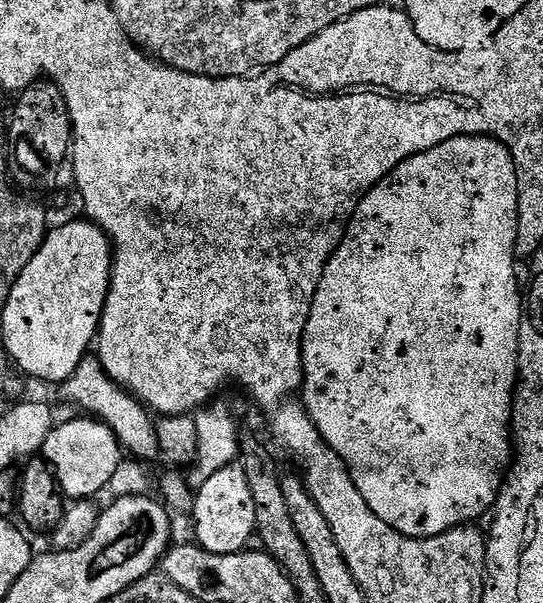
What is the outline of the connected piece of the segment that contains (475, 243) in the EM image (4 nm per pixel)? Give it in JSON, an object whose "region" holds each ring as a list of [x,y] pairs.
{"region":[[[467,135],[464,137],[454,137],[442,145],[435,145],[432,149],[427,149],[424,153],[417,153],[415,157],[410,157],[403,161],[397,169],[388,177],[383,177],[361,201],[358,202],[354,216],[351,217],[349,225],[346,226],[346,233],[342,236],[338,249],[330,256],[329,263],[324,267],[324,275],[318,284],[318,290],[314,296],[314,302],[310,308],[310,318],[306,324],[306,330],[302,336],[302,372],[304,380],[300,390],[300,400],[310,413],[310,418],[314,420],[314,425],[320,431],[320,435],[333,447],[339,457],[346,462],[352,479],[364,495],[368,507],[388,523],[396,531],[400,531],[409,537],[435,537],[441,533],[447,533],[449,529],[454,529],[458,525],[477,522],[477,517],[482,517],[486,512],[493,510],[498,504],[498,490],[504,484],[504,470],[512,461],[512,443],[510,447],[510,437],[512,438],[512,418],[514,416],[514,394],[516,386],[519,384],[518,376],[518,350],[520,342],[523,340],[524,330],[521,328],[521,319],[524,312],[524,293],[518,290],[518,269],[514,255],[514,244],[518,234],[518,174],[514,168],[514,156],[510,154],[509,148],[501,141],[489,135]]]}

